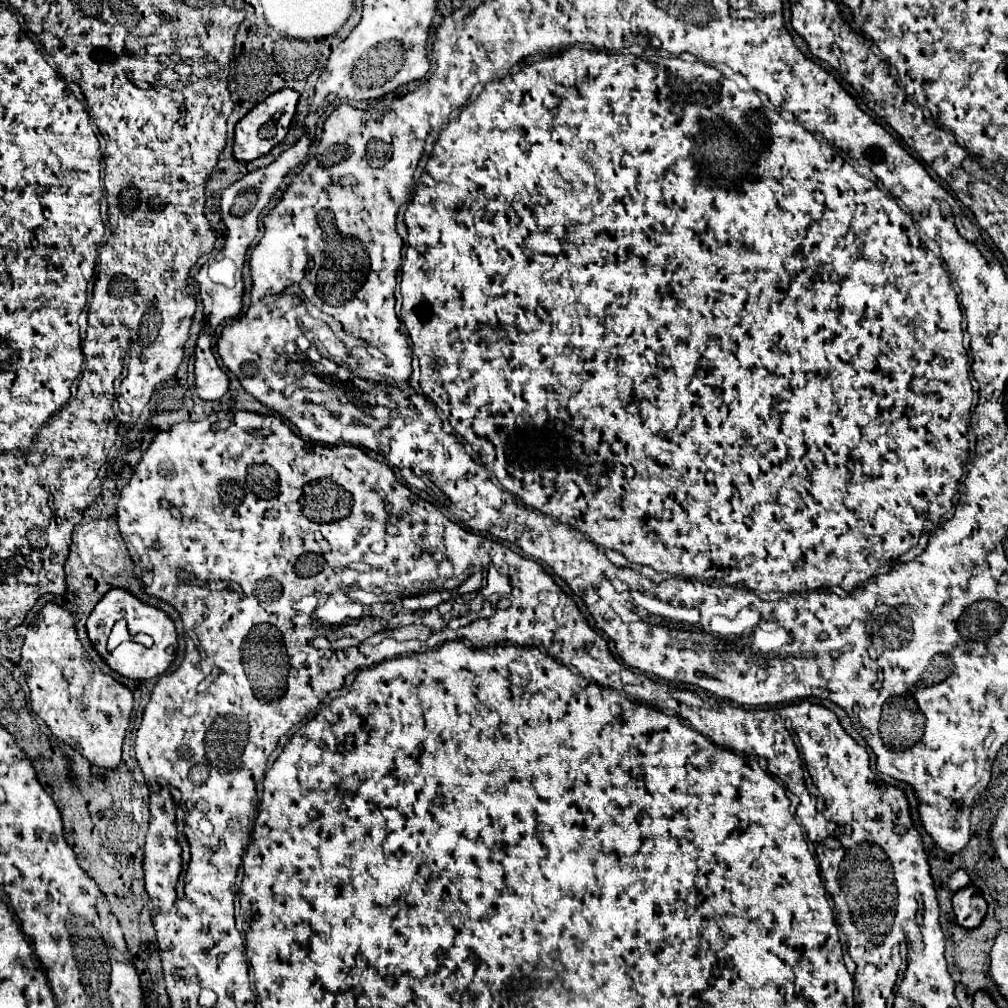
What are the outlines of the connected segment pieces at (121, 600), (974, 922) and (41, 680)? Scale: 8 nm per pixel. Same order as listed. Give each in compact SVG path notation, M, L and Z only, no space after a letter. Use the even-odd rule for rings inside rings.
M110 589L102 599L100 603L94 607L92 615L88 617L86 621L86 629L88 629L88 637L90 641L94 643L96 651L104 657L104 661L114 669L118 671L120 675L124 677L130 677L130 679L152 679L152 677L158 677L162 675L170 665L172 661L176 659L176 649L178 649L178 633L176 633L176 627L174 627L174 621L158 607L152 607L144 601L140 601L138 597L134 597L130 591L126 589ZM118 619L126 619L128 621L128 627L130 627L130 633L148 633L152 635L154 639L154 645L152 647L144 647L136 641L126 641L122 645L118 645L116 649L108 651L108 635L110 635L110 629L112 625L118 621Z
M966 885L966 887L958 889L952 897L952 905L954 905L958 923L966 929L978 927L988 909L988 903L984 901L984 897L978 893L978 889L974 885Z
M54 601L42 607L24 637L20 667L26 673L32 709L44 719L50 731L64 743L76 747L90 763L106 769L116 767L120 763L134 695L88 657L76 633L74 615L66 607Z

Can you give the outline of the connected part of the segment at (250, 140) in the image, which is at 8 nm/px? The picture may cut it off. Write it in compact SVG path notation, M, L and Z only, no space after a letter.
M282 89L278 93L272 93L262 103L258 103L246 117L242 117L236 123L236 143L234 143L234 155L238 161L252 161L262 155L266 155L272 147L276 147L288 133L288 127L292 123L292 117L296 113L300 95L292 89Z

